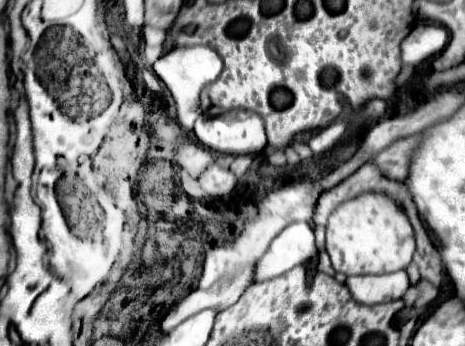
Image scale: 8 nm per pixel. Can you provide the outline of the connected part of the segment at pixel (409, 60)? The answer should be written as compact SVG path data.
M426 24L414 28L400 44L402 64L416 68L430 56L440 54L448 44L448 32L444 26Z

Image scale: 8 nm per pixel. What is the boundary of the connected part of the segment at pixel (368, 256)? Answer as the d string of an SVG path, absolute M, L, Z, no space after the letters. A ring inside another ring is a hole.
M362 194L360 198L340 204L326 226L326 252L336 272L384 274L404 270L414 254L414 230L406 214L384 194Z

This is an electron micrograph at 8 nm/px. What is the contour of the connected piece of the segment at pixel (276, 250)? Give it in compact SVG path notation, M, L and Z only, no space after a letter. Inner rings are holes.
M292 222L270 244L266 254L256 264L254 282L276 278L298 264L306 264L318 256L314 230L308 222Z

